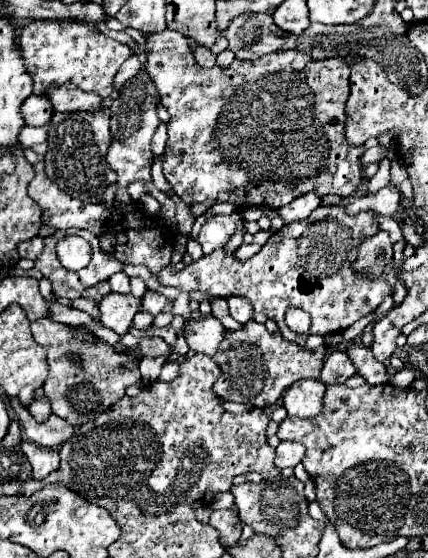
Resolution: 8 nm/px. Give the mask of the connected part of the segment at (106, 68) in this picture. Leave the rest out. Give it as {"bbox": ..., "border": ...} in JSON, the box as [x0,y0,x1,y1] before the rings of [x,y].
{"bbox":[19,20,133,98],"border":[[[33,20],[23,26],[19,44],[23,50],[25,66],[33,76],[33,94],[43,96],[47,88],[73,82],[85,92],[95,92],[101,98],[107,98],[113,92],[113,78],[119,66],[133,54],[127,44],[121,44],[103,32],[89,30],[81,22],[63,22],[63,20]]]}

